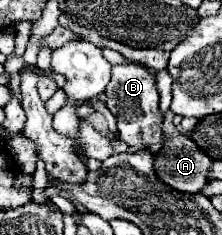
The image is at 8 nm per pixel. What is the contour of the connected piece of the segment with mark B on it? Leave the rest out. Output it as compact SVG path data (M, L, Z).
M126 60L124 64L112 66L112 78L106 86L106 106L118 122L118 138L130 144L130 152L148 146L152 154L162 146L162 114L158 110L158 90L156 90L156 70L142 66L140 62Z

